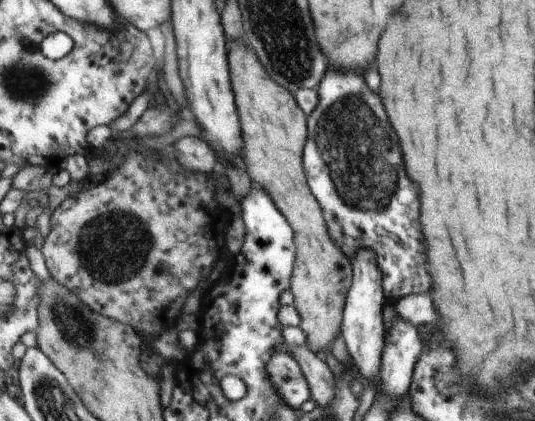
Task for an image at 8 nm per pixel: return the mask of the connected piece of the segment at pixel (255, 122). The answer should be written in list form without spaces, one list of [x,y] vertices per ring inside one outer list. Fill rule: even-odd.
[[[242,40],[232,44],[230,68],[234,72],[242,134],[246,136],[244,168],[272,196],[295,232],[297,256],[290,289],[295,298],[293,305],[302,317],[300,328],[312,350],[320,354],[322,350],[330,352],[332,342],[342,330],[347,296],[353,283],[353,264],[332,240],[324,210],[309,185],[303,160],[309,139],[308,116],[297,103],[295,94],[270,78],[258,56]]]

